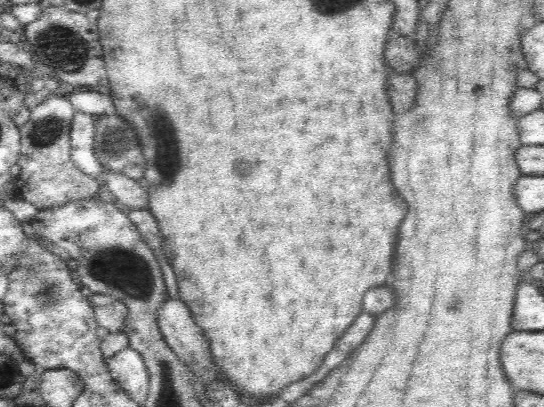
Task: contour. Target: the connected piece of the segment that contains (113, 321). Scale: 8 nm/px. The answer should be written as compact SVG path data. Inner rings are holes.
M102 289L95 294L87 293L87 297L96 314L98 326L107 328L110 333L125 330L125 320L129 311L123 301L107 295Z

